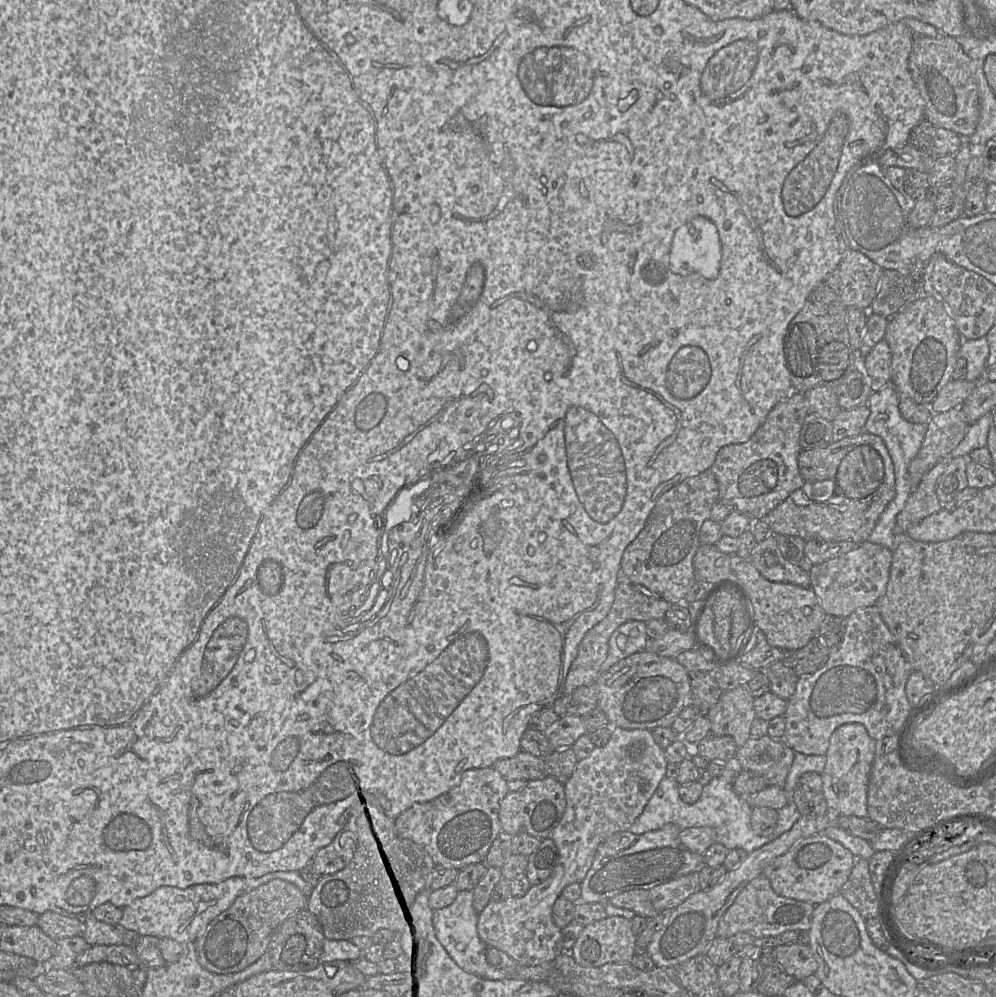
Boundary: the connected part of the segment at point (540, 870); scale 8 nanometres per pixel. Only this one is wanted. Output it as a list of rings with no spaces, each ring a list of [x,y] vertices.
[[[551,837],[543,839],[539,846],[528,856],[526,876],[531,886],[545,881],[554,870],[559,851]]]

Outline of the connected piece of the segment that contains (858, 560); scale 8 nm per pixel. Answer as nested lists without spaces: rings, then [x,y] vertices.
[[[869,541],[857,545],[845,555],[813,565],[809,571],[811,588],[828,615],[847,618],[858,608],[874,606],[886,592],[893,552]]]

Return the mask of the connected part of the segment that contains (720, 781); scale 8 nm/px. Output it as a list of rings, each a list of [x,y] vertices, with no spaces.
[[[735,756],[733,763],[726,763],[726,768],[720,776],[712,778],[707,785],[703,786],[700,798],[693,804],[687,804],[681,799],[680,785],[677,780],[664,777],[629,831],[640,835],[659,830],[667,824],[675,824],[681,829],[710,827],[716,832],[716,843],[724,845],[729,850],[743,849],[750,853],[788,831],[802,816],[796,806],[790,802],[778,810],[777,825],[772,834],[768,836],[755,834],[750,825],[752,807],[747,802],[748,798],[742,798],[733,790],[733,782],[737,773]]]

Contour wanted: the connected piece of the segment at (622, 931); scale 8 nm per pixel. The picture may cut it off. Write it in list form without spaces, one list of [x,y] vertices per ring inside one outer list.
[[[607,916],[583,927],[571,955],[585,967],[630,963],[637,952],[636,937],[630,920],[621,916]]]

